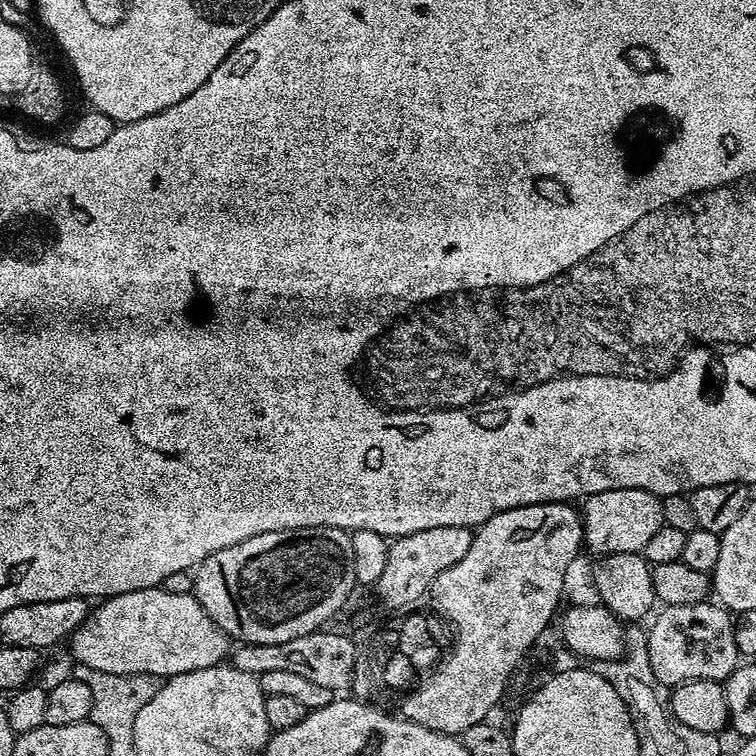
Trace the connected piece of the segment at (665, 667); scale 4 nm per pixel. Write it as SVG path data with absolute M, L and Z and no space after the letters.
M716 602L667 606L663 611L647 629L655 683L675 686L695 680L727 680L742 660L738 646L734 646L733 613Z

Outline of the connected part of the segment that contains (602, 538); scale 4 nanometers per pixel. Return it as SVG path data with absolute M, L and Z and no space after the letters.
M623 488L606 490L583 501L582 519L584 522L583 547L596 552L597 557L609 556L615 552L643 553L646 542L664 524L662 518L661 497L646 490Z

